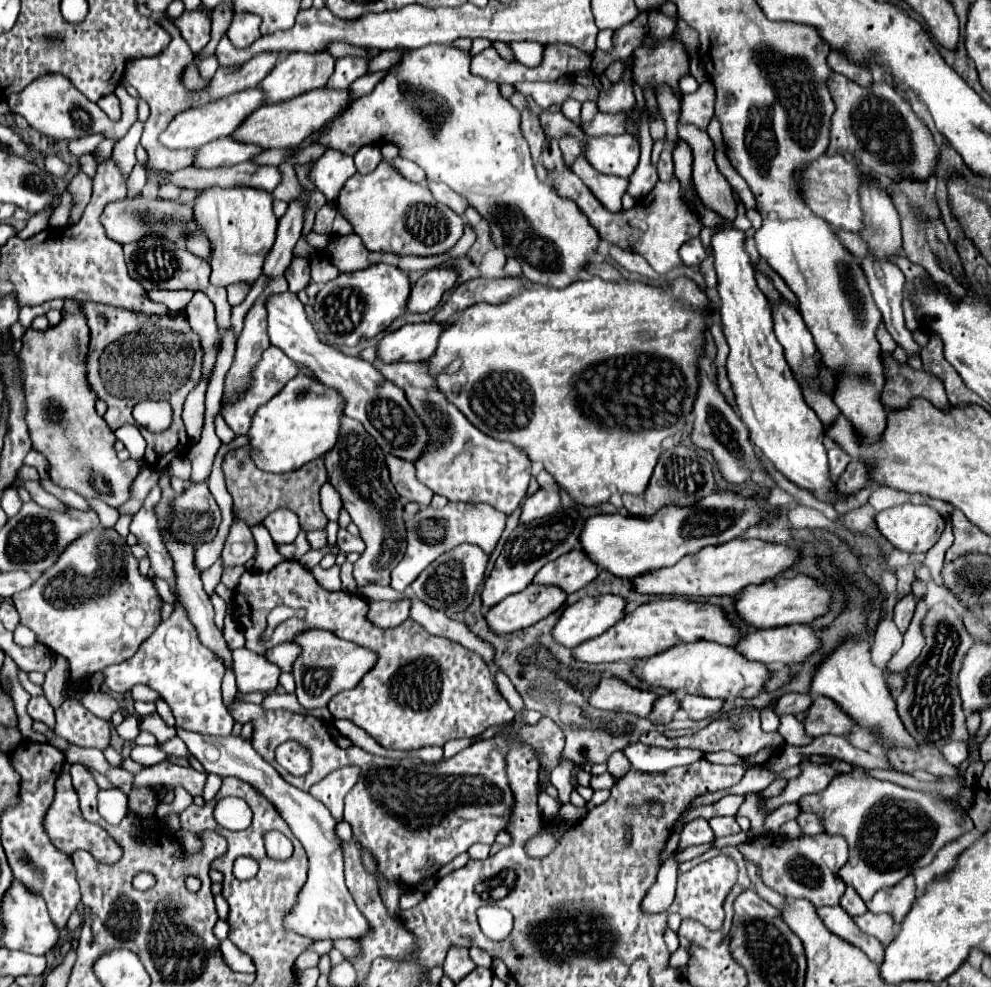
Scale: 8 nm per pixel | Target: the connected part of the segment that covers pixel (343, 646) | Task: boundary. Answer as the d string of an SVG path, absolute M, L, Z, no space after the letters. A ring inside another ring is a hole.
M326 630L304 632L296 638L296 642L304 648L304 656L296 660L296 668L292 674L296 680L298 702L308 710L324 708L338 692L358 686L362 676L370 672L370 668L376 664L378 658L378 654L372 652L370 648L342 640Z

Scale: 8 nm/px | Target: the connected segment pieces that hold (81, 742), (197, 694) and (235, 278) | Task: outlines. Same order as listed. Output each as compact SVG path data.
M64 700L56 708L54 730L80 748L106 748L110 740L108 722L94 716L78 700Z
M182 604L174 606L172 616L160 622L154 634L140 644L134 656L106 666L100 674L104 676L104 688L114 694L124 694L136 684L144 684L160 692L176 718L176 728L204 736L228 736L232 732L234 718L226 712L220 694L226 668L220 660L216 660L216 656L212 656L212 652L208 652L208 648L200 644L196 630L182 610Z
M206 188L194 200L196 220L208 240L214 244L210 260L214 286L232 282L254 282L262 274L264 260L276 240L278 218L272 212L272 194L256 188Z

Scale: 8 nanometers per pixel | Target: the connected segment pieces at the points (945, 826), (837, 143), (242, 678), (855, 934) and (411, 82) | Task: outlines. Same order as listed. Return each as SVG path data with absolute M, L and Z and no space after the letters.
M860 770L836 776L826 790L804 796L798 804L802 812L816 812L826 820L828 834L842 834L848 840L850 860L840 868L838 876L846 886L852 886L864 902L878 890L900 882L914 868L928 866L946 842L974 828L968 814L948 806L944 800L938 806L924 792L876 780Z
M830 74L828 90L834 98L836 112L830 126L830 144L826 154L850 154L862 170L882 180L926 180L936 172L940 150L930 130L912 112L910 104L900 98L892 84L880 82L862 88L842 74Z
M246 648L234 650L234 672L240 692L272 692L278 686L282 670L268 662L264 656L254 654Z
M820 906L820 908L816 908L816 914L820 916L820 920L824 922L824 926L830 932L834 932L836 936L862 948L872 962L880 964L880 960L884 956L884 948L880 948L880 942L876 938L864 934L858 928L856 922L852 920L852 916L842 906Z
M430 44L406 50L376 88L370 94L356 98L344 116L340 116L318 142L350 156L364 144L396 144L400 156L416 162L426 172L428 180L440 180L454 192L460 192L470 206L490 222L494 244L502 248L508 258L516 258L522 264L522 274L530 282L566 288L578 280L578 274L590 264L590 256L598 250L600 236L576 202L560 198L550 184L536 178L528 144L520 132L520 112L500 96L496 82L470 72L470 54L456 46Z

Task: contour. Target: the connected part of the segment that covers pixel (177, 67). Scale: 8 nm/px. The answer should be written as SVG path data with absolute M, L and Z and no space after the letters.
M166 24L162 26L170 36L170 44L164 48L164 52L160 52L158 56L148 56L148 58L140 58L140 60L134 60L132 64L128 64L126 68L126 74L124 74L124 80L134 86L138 92L140 92L140 98L144 98L150 106L150 116L144 124L144 132L142 132L142 146L146 148L148 152L148 162L150 166L158 168L158 170L168 170L168 172L176 172L176 170L182 170L182 168L188 168L194 160L194 152L196 150L168 150L164 148L160 142L158 142L158 134L168 126L168 122L172 120L172 116L176 116L176 112L182 112L182 110L188 110L192 106L196 106L198 102L198 94L192 94L190 90L186 90L182 84L180 84L180 72L186 68L188 62L194 60L194 54L192 50L188 48L188 42L180 36L178 28L172 26L172 24Z

